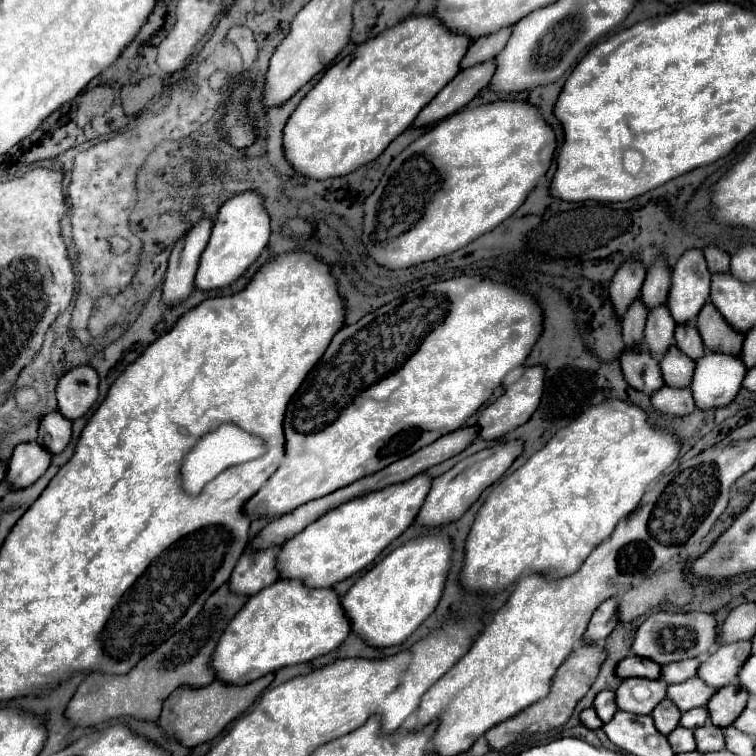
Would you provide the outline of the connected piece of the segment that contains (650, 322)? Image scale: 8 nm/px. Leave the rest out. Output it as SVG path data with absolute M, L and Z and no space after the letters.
M663 303L659 307L653 307L653 311L649 311L643 345L651 351L651 355L661 357L669 349L669 345L675 341L673 339L675 325L677 323L671 317L671 311L669 311L667 303Z

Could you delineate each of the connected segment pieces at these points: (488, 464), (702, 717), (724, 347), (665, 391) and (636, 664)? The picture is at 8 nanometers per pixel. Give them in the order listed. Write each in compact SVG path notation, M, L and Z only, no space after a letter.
M507 441L497 443L475 455L465 457L447 473L443 473L441 477L435 477L433 487L415 521L421 525L445 525L449 521L459 519L479 499L479 495L511 467L511 463L519 457L519 451L523 451L523 443L507 443Z
M699 707L699 709L691 709L687 713L683 713L681 717L681 727L687 727L687 729L697 729L697 727L703 727L709 719L709 711Z
M707 301L703 305L703 309L699 311L697 317L697 329L701 333L703 343L713 349L713 351L723 351L723 353L731 353L731 355L739 355L741 347L743 347L743 339L745 335L739 333L737 329L733 329L723 315L717 311L717 307Z
M661 387L659 391L655 391L655 395L651 397L651 403L657 411L663 413L671 413L671 415L687 415L695 409L695 401L691 395L689 387Z
M631 655L619 663L617 675L623 679L627 679L627 677L661 679L661 665L651 661L651 659L639 659L637 655Z

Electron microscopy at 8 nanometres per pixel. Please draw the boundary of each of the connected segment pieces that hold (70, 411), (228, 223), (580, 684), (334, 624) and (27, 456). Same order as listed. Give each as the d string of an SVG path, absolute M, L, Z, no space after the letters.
M91 365L73 367L57 383L59 411L67 419L83 417L99 395L99 375Z
M247 191L247 195L233 195L219 209L217 221L213 223L211 239L203 251L203 259L199 259L195 285L203 291L231 285L259 257L259 253L269 241L269 235L271 227L269 227L267 209L263 207L263 195L255 195L253 191Z
M579 645L571 655L569 659L559 667L559 671L555 673L555 679L551 683L551 691L549 695L539 701L539 703L533 703L531 707L527 707L525 711L521 711L519 715L515 715L513 719L507 719L505 723L499 723L499 727L493 727L491 731L485 733L485 739L489 743L491 749L495 751L501 751L503 747L511 745L515 739L519 739L521 735L525 737L527 735L533 735L533 733L539 733L539 731L549 731L549 729L555 729L555 727L561 727L569 721L575 705L585 697L585 693L589 691L589 687L593 685L597 673L599 673L599 667L605 659L605 651L601 647L593 647L593 645Z
M277 579L273 585L249 597L235 615L219 639L211 667L217 671L217 679L249 683L279 667L325 655L339 647L349 633L351 625L335 589L311 589L305 587L301 579Z
M37 441L21 443L15 447L9 465L7 465L7 479L13 487L29 487L35 483L51 465L51 453L39 445Z

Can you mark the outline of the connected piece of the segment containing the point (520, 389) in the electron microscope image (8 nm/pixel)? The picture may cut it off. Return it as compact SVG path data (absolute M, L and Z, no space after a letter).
M527 367L505 393L479 417L481 439L499 439L523 425L539 407L543 397L543 367Z

